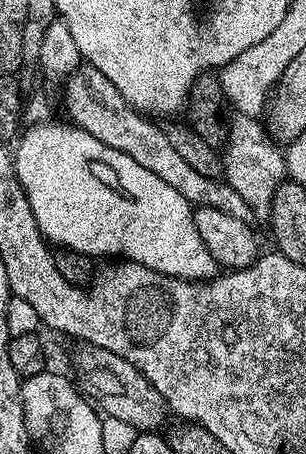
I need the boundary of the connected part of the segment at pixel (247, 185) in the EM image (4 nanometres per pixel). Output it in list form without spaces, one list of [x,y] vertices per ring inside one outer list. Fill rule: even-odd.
[[[235,113],[231,117],[229,136],[223,147],[221,159],[225,183],[244,198],[255,217],[262,216],[264,218],[270,213],[275,193],[278,191],[281,182],[285,181],[287,171],[285,153],[273,142],[268,134],[267,136],[264,134],[264,130],[258,121],[260,120],[257,117],[249,114]]]

